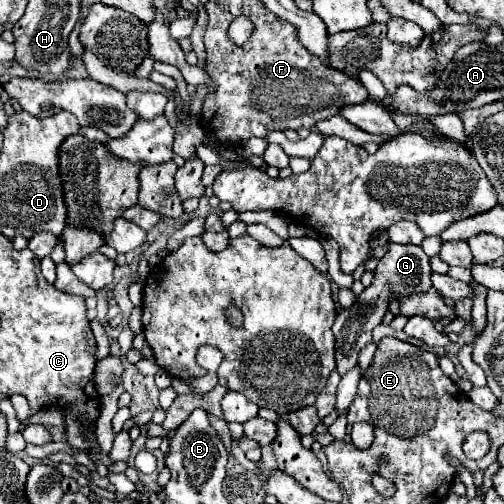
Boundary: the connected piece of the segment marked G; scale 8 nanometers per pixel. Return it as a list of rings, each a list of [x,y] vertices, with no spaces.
[[[390,243],[388,253],[380,259],[374,281],[370,287],[366,287],[354,301],[352,307],[338,313],[336,323],[332,327],[336,337],[336,371],[344,375],[358,363],[358,353],[368,341],[372,341],[372,329],[382,323],[382,317],[388,311],[388,305],[392,299],[400,301],[404,297],[410,297],[414,293],[424,293],[432,287],[432,269],[430,269],[430,257],[422,251],[418,245],[396,245]]]

